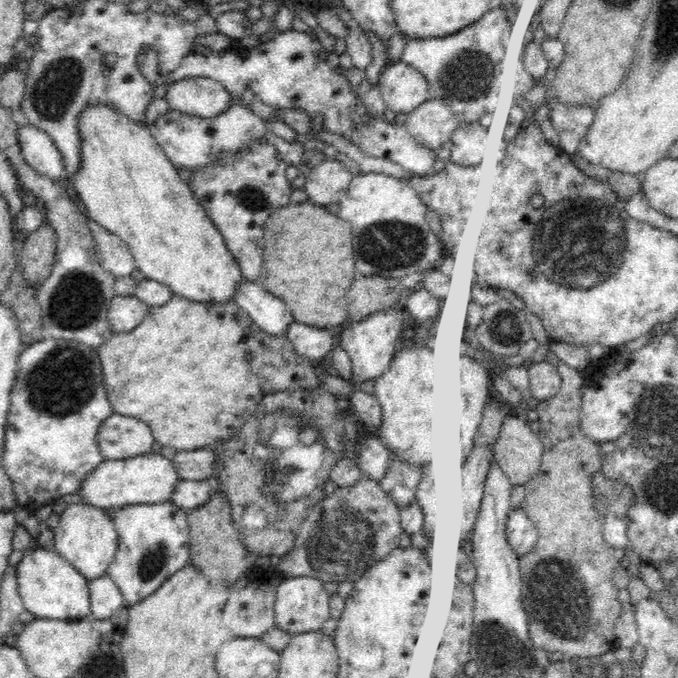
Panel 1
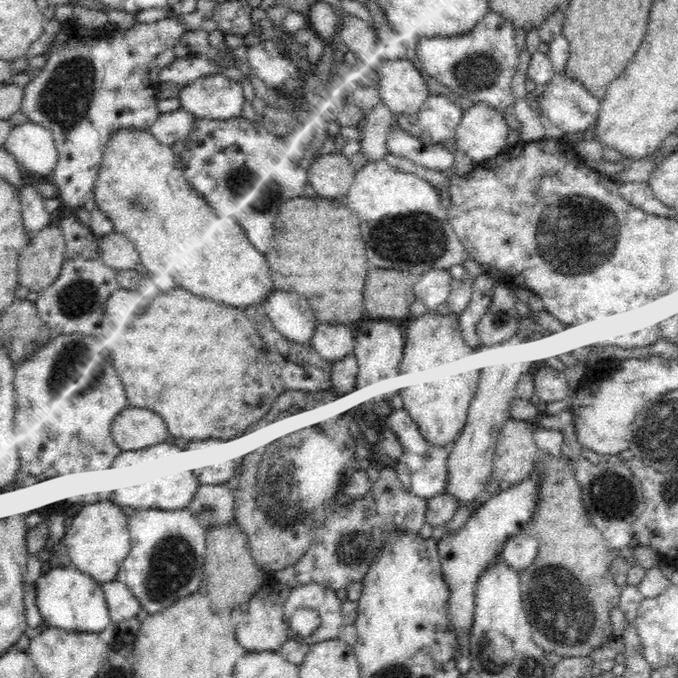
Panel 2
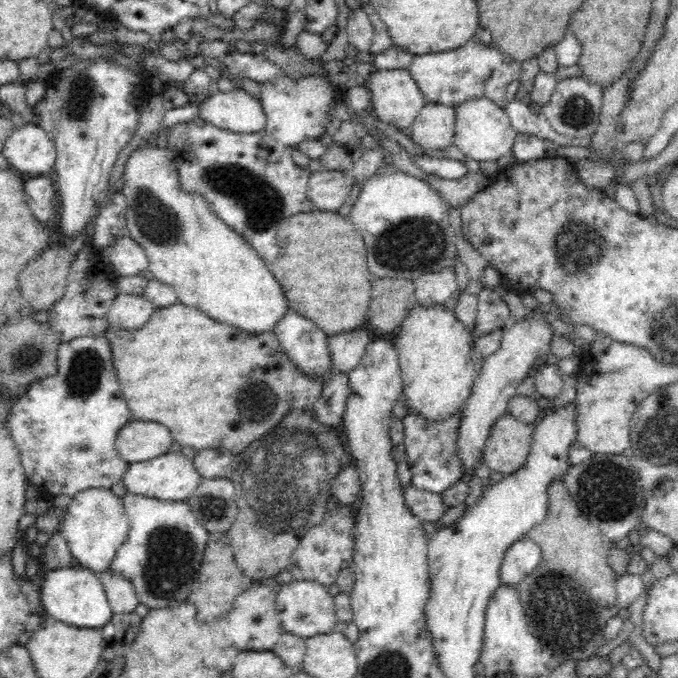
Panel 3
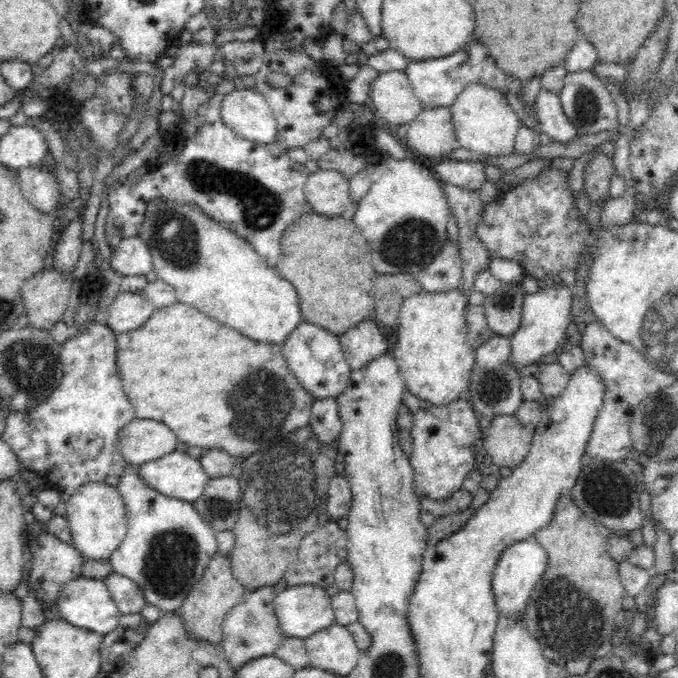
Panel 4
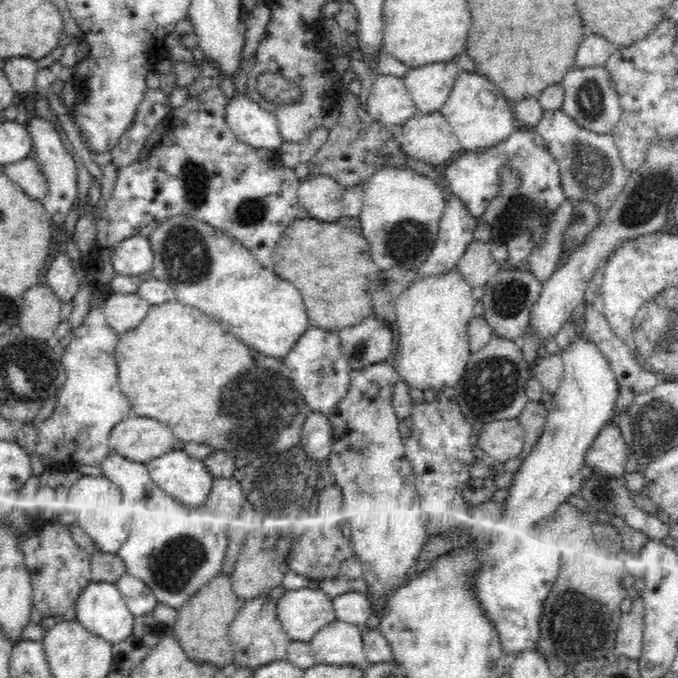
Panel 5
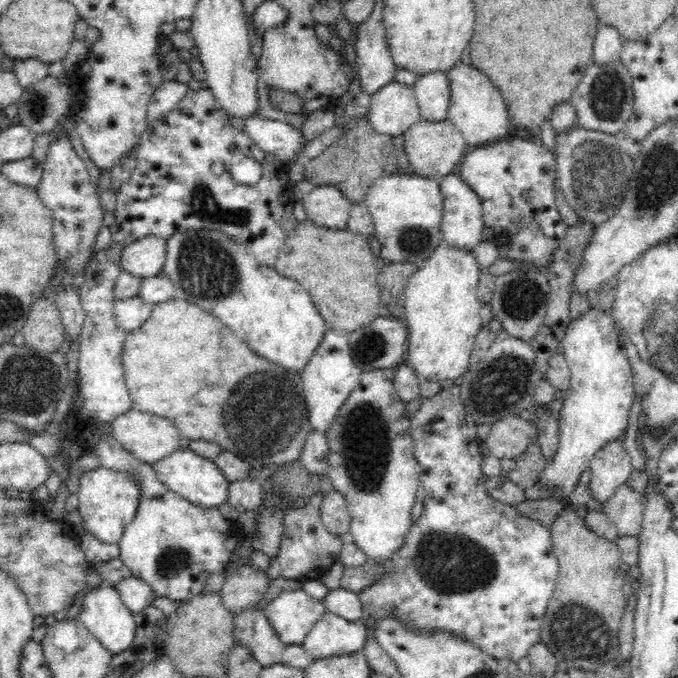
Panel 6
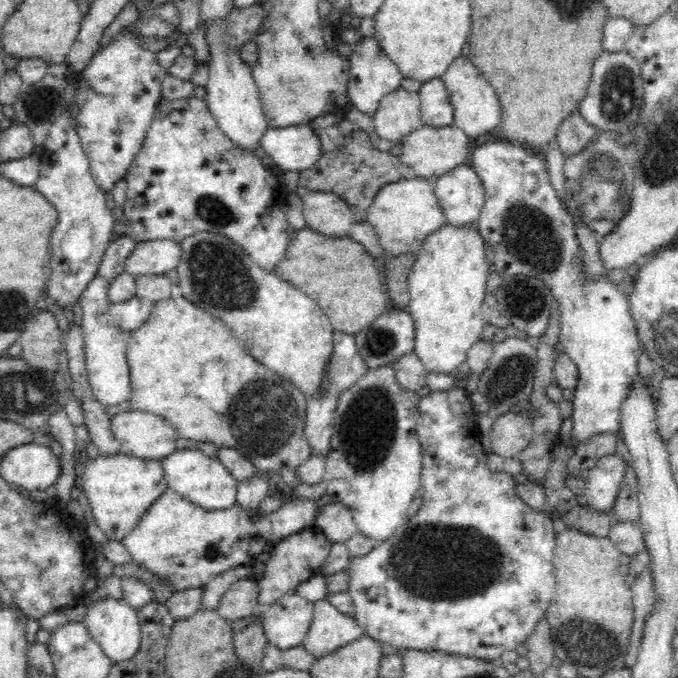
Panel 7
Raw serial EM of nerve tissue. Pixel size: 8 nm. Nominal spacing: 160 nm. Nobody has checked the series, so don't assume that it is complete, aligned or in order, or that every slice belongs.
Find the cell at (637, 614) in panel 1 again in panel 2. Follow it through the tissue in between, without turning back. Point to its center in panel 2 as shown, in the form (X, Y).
(673, 626)

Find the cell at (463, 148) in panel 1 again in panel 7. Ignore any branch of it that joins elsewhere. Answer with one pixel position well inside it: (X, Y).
(477, 110)

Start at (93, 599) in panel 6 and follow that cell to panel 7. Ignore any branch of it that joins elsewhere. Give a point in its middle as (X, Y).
(115, 626)

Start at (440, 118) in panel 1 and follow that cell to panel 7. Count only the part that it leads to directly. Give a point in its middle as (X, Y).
(431, 152)

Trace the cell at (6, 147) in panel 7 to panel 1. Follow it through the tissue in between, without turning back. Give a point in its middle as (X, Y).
(39, 151)

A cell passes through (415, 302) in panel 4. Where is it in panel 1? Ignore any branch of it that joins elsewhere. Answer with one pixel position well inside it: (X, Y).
(420, 393)

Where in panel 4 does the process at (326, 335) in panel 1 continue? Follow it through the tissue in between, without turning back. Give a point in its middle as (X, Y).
(360, 345)

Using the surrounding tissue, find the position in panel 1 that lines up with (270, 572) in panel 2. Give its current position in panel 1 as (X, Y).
(256, 564)

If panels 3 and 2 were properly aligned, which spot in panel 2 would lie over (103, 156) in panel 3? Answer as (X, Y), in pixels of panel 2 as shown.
(98, 152)

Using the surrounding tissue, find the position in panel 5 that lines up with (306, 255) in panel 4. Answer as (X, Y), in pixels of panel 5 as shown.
(301, 254)

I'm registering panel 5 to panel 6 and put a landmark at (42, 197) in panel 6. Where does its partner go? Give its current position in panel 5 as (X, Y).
(37, 196)

